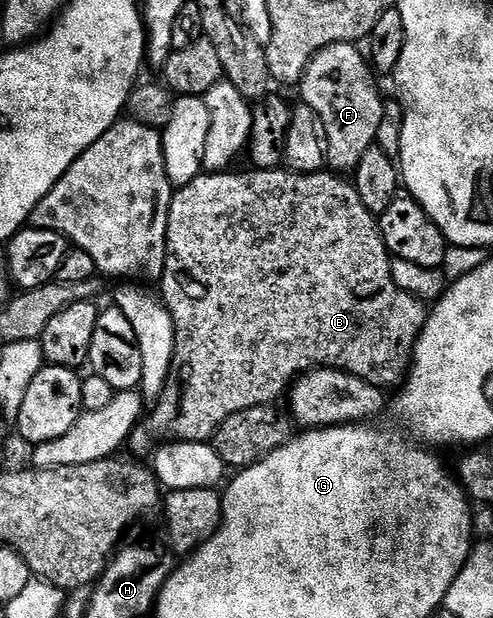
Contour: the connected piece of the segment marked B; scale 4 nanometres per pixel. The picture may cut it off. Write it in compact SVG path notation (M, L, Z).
M287 168L278 169L258 169L247 171L248 173L232 173L233 171L221 171L218 173L201 172L199 177L195 177L189 185L181 185L172 194L170 211L168 212L168 250L164 260L164 275L158 282L159 292L162 294L163 302L170 315L173 317L174 331L176 332L176 342L174 343L173 361L169 369L168 378L165 381L164 389L160 396L154 401L150 412L136 426L130 438L130 449L133 449L135 456L140 459L147 458L161 443L172 441L206 441L211 442L212 436L230 419L230 415L238 415L238 411L246 411L246 407L258 407L259 405L270 405L280 400L292 388L292 382L300 376L301 373L307 373L309 369L341 369L347 373L353 373L358 379L366 379L371 385L389 387L388 385L399 386L407 378L408 366L412 355L412 348L416 346L416 341L420 337L420 332L424 330L424 324L428 321L429 310L425 302L414 299L414 295L406 295L398 283L394 283L392 274L392 262L394 260L391 253L388 252L386 243L380 234L379 220L370 211L366 211L362 199L358 199L358 191L351 180L343 181L343 176L337 175L332 171L321 171L319 173L293 173Z

